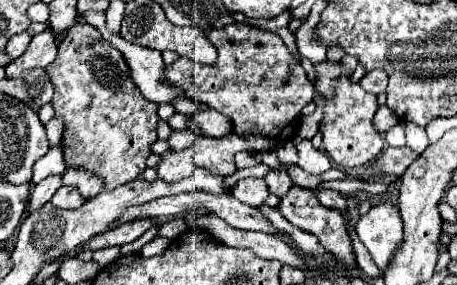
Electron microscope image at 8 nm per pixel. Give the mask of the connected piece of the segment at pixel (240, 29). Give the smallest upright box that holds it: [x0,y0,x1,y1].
[156,23,314,183]

